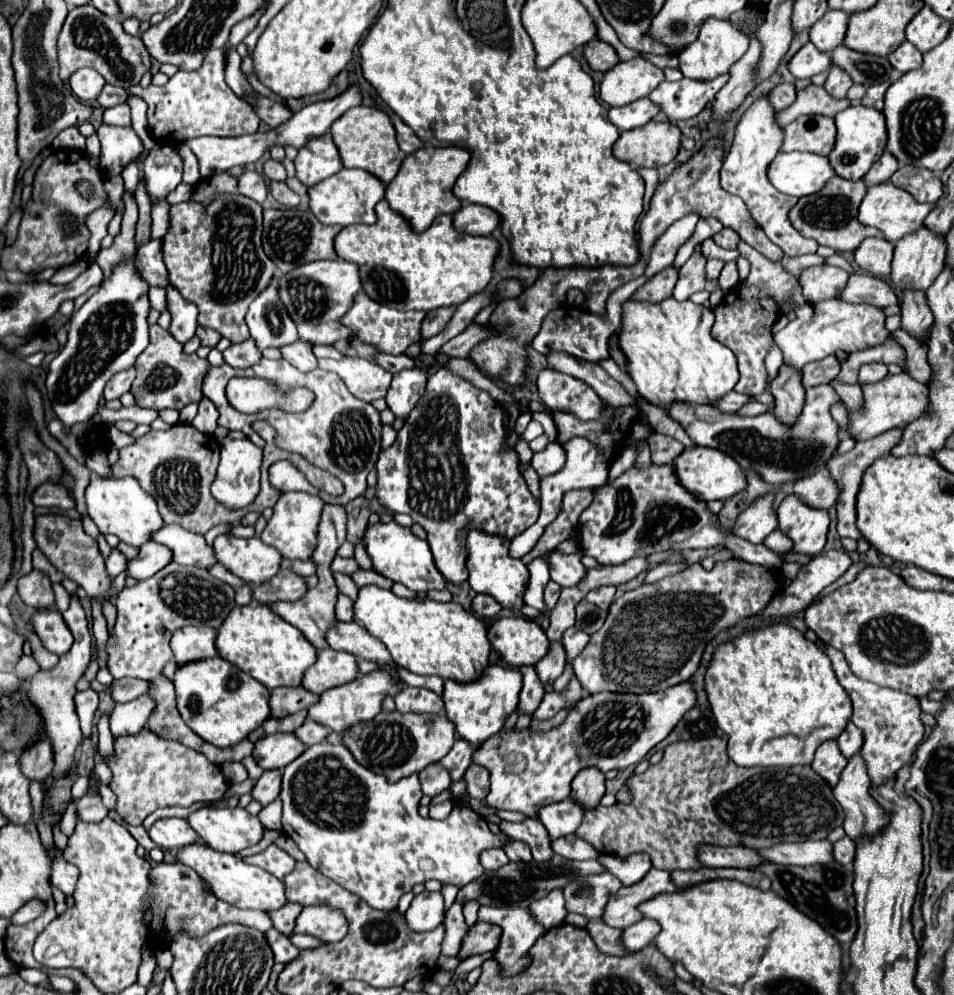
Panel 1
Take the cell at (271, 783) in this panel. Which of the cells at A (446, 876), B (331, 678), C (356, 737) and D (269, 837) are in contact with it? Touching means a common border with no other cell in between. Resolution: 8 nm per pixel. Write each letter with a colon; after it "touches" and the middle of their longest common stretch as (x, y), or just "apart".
A: touches (281, 784)
B: apart
C: apart
D: apart

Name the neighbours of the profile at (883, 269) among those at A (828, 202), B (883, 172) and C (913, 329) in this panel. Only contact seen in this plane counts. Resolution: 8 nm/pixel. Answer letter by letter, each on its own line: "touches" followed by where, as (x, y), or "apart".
A: touches (866, 238)
B: apart
C: apart

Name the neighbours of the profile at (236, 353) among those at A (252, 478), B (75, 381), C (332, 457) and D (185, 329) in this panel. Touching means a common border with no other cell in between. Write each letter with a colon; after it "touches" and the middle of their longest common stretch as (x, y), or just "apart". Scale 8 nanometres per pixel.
A: apart
B: apart
C: touches (241, 367)
D: apart

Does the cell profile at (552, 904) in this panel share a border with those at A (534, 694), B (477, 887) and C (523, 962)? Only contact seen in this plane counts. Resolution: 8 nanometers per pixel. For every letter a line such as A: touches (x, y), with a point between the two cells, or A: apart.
A: apart
B: touches (544, 895)
C: touches (534, 919)

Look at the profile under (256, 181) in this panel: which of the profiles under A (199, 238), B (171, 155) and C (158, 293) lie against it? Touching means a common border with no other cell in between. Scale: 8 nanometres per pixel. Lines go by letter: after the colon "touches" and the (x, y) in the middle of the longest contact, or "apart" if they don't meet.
A: touches (250, 198)
B: apart
C: apart

